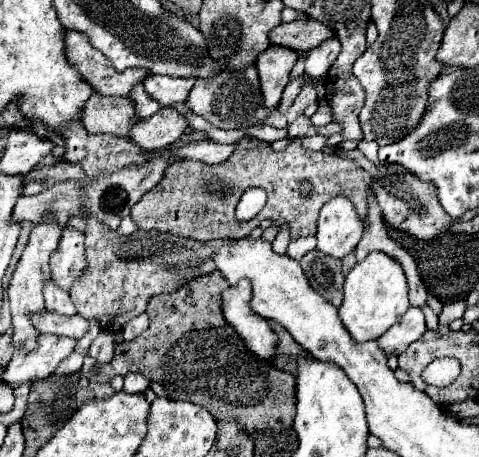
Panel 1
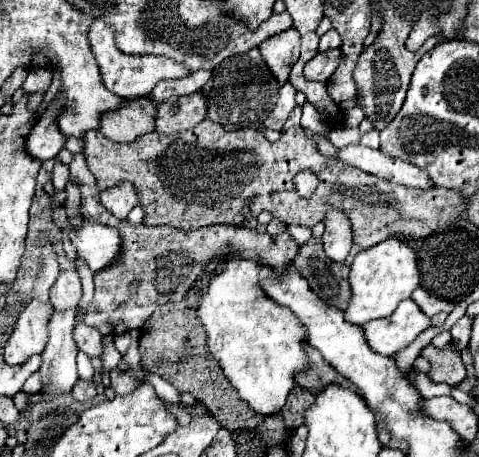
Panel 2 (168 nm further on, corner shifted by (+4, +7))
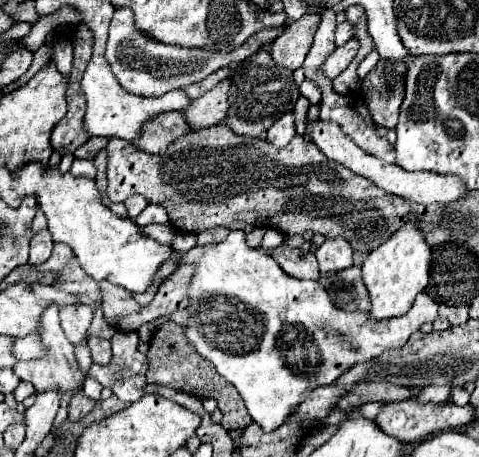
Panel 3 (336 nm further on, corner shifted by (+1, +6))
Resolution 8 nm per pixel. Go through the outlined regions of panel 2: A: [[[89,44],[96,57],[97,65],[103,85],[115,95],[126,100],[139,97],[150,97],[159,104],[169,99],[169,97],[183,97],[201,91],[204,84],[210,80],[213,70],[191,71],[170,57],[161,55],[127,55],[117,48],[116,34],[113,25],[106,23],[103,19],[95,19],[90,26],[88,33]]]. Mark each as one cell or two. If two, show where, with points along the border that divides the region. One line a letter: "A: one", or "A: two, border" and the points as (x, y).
A: two, border (192, 72), (181, 78), (161, 80), (153, 88), (150, 96)

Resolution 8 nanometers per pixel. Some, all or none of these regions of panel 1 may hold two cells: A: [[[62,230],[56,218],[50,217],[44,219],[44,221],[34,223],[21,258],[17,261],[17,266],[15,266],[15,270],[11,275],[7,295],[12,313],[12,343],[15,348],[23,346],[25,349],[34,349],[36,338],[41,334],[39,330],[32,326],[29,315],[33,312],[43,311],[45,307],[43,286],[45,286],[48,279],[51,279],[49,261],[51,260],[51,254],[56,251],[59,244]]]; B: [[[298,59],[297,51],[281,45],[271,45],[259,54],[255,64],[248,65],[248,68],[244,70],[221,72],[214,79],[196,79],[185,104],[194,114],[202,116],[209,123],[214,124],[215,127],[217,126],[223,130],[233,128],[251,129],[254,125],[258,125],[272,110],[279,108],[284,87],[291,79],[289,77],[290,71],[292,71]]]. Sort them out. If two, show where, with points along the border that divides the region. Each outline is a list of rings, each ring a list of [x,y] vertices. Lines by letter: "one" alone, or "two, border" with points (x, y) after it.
A: one
B: two, border (255, 64), (262, 104), (270, 111)

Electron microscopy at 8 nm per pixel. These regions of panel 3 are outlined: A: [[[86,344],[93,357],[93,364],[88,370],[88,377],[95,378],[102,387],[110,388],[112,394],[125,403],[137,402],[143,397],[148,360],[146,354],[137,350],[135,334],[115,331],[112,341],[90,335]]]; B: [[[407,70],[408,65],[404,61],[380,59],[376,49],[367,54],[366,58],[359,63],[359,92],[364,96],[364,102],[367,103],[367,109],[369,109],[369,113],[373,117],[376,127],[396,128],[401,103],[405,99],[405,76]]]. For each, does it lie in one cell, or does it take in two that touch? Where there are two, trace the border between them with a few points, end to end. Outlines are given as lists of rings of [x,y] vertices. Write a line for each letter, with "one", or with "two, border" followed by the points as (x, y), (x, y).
A: two, border (112, 341), (110, 359), (103, 364), (93, 363)
B: two, border (379, 58), (363, 78), (362, 83)

